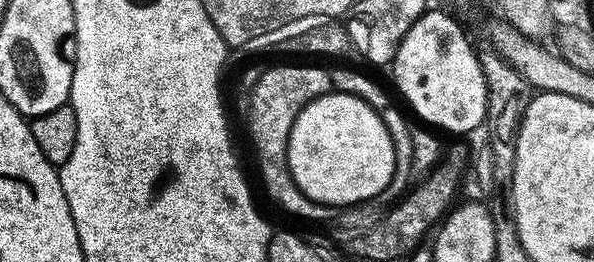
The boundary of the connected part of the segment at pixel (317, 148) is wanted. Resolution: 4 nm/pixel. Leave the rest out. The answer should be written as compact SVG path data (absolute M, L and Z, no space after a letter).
M330 91L315 99L295 119L289 140L289 170L297 186L311 199L334 207L353 207L356 201L369 201L377 197L395 177L395 151L393 140L371 105L355 95Z

